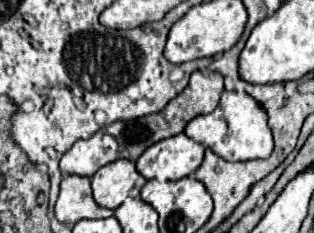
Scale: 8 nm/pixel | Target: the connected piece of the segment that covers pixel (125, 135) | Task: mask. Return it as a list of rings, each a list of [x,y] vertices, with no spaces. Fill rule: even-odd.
[[[193,72],[191,80],[187,84],[187,88],[175,98],[171,100],[163,112],[157,114],[149,114],[149,116],[141,116],[129,122],[113,122],[109,126],[105,126],[103,130],[99,130],[95,136],[91,136],[89,140],[79,140],[73,144],[71,150],[65,152],[65,156],[59,162],[61,174],[77,174],[77,176],[87,176],[91,178],[101,166],[125,158],[135,162],[149,146],[153,146],[155,142],[161,142],[165,138],[177,136],[185,130],[185,126],[203,114],[213,112],[219,106],[219,96],[223,92],[223,76],[221,74],[201,74],[201,72]]]

